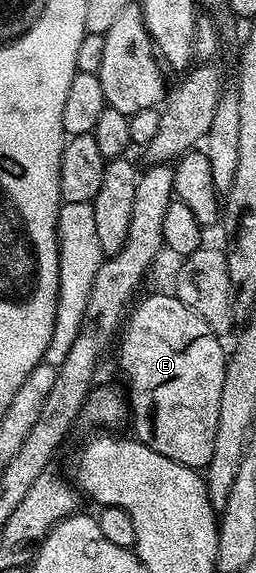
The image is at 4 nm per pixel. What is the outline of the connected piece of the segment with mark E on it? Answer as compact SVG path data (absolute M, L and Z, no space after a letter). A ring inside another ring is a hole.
M173 292L166 293L150 293L142 302L135 304L129 310L128 316L125 318L124 324L120 329L120 339L122 342L118 345L118 365L122 368L122 373L126 376L125 392L128 394L128 413L134 417L133 436L137 440L142 441L148 447L152 447L152 451L160 451L160 455L164 455L168 459L172 459L176 463L184 463L184 467L205 470L208 459L212 459L212 447L216 443L216 419L220 419L220 390L224 387L224 371L226 370L227 350L222 350L219 334L212 331L212 327L208 327L208 323L204 323L204 319L200 319L200 315L196 315L196 311L192 311L184 303L180 303L180 299L174 296Z

